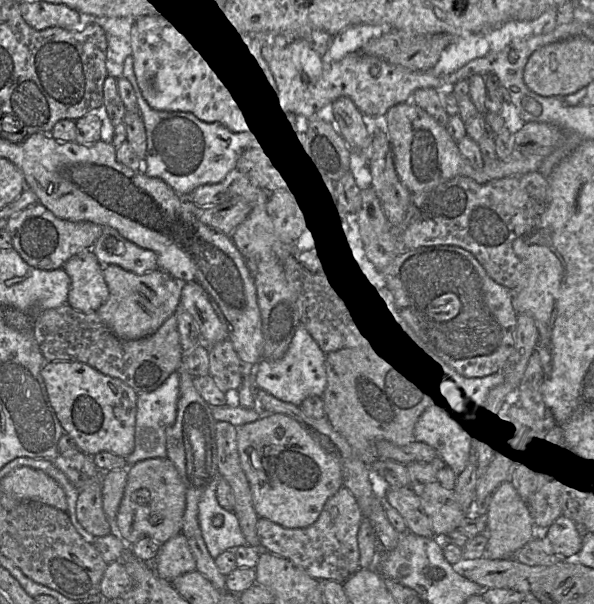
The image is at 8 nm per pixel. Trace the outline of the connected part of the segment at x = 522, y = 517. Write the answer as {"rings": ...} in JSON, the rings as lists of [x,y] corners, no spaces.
{"rings":[[[505,481],[495,490],[485,516],[485,533],[488,539],[484,555],[486,558],[511,558],[518,549],[537,535],[530,509],[521,499],[511,481]]]}

